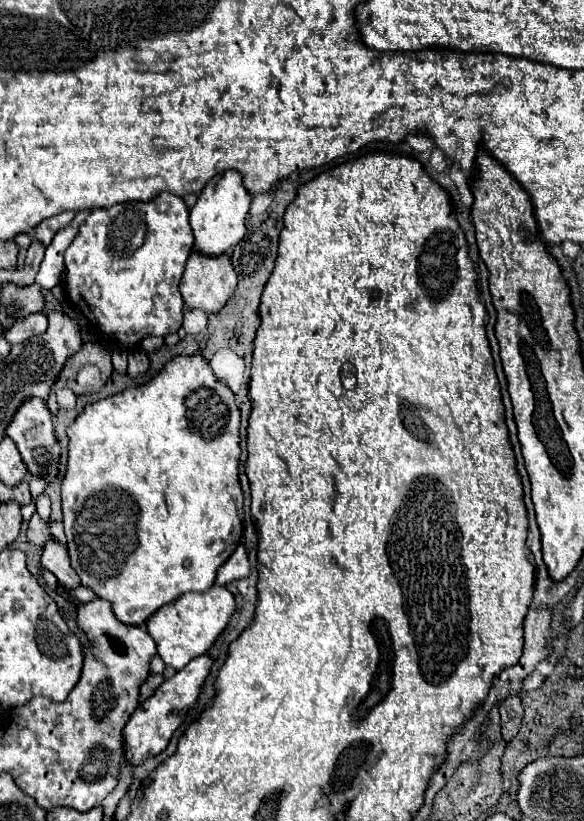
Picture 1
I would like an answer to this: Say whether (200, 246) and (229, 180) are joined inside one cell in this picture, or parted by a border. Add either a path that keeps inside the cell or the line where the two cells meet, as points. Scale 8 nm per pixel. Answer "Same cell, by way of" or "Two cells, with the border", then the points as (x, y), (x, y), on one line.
Same cell, by way of (215, 241)

